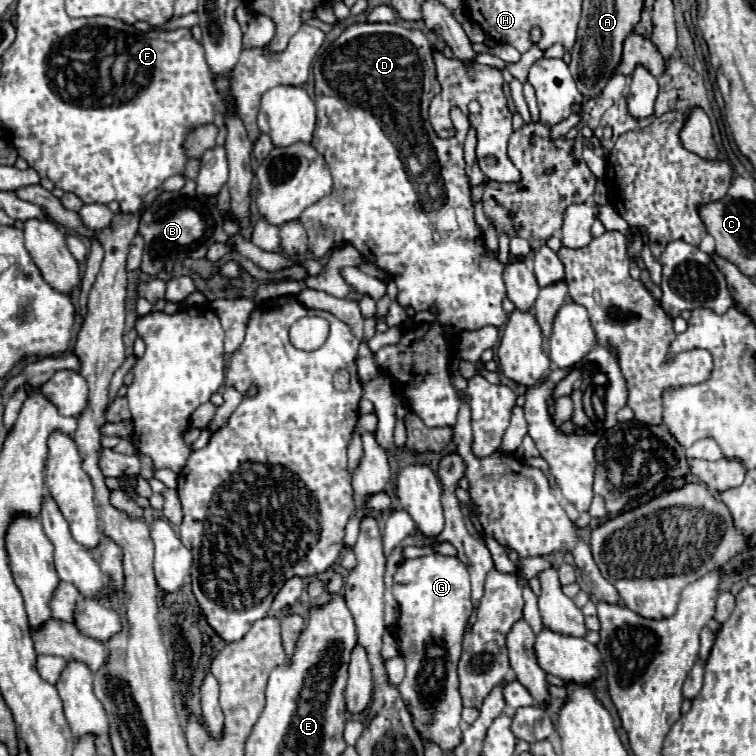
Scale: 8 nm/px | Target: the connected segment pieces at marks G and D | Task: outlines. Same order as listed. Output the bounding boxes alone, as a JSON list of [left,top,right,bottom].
[[394,553,472,751],[300,23,520,457]]

